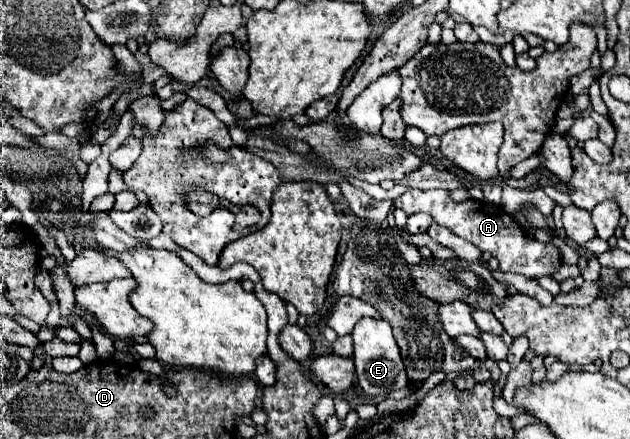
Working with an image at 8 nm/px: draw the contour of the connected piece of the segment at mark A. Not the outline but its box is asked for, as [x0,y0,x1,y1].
[393,190,561,278]

